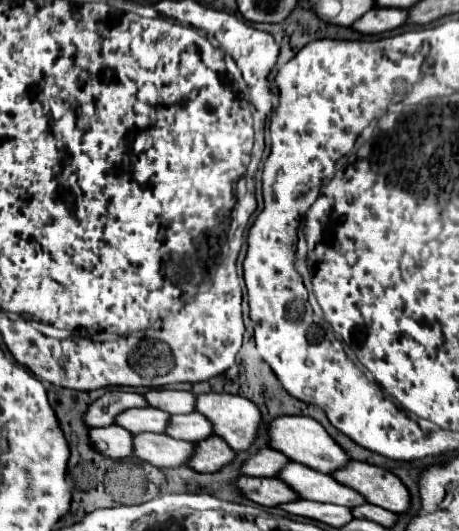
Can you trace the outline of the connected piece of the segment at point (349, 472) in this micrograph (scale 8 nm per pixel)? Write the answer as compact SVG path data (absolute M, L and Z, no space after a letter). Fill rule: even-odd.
M349 461L347 467L333 471L331 477L335 477L337 483L355 487L371 505L379 505L393 513L409 509L409 491L391 471L361 461Z

